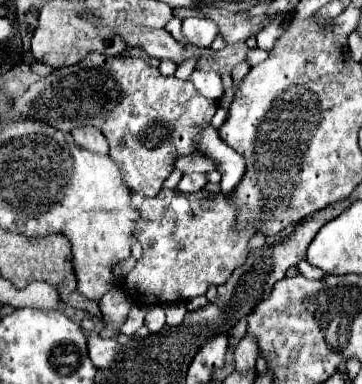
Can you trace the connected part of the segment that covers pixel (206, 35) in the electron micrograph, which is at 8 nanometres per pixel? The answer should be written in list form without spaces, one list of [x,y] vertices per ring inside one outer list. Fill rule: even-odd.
[[[186,18],[182,20],[182,36],[190,44],[210,46],[212,40],[218,36],[218,28],[208,18]]]

